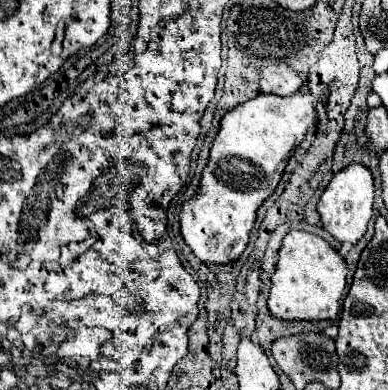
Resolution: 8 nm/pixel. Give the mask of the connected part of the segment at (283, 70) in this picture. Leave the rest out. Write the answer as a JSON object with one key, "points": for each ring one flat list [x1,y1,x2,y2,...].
{"points":[[277,64,277,66,271,66,261,72,261,92,263,94,291,96,301,86,303,86,303,80,287,64]]}

